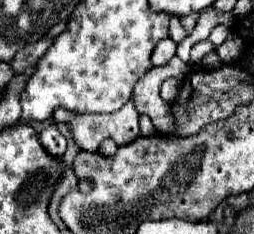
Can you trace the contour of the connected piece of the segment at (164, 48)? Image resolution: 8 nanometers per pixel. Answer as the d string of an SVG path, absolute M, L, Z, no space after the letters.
M167 37L167 39L161 39L157 45L155 45L155 49L153 49L153 53L151 53L151 63L153 65L163 65L163 63L167 63L173 55L175 55L175 49L177 49L177 45Z

